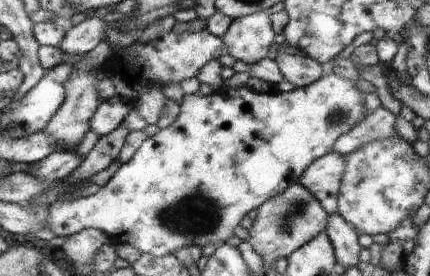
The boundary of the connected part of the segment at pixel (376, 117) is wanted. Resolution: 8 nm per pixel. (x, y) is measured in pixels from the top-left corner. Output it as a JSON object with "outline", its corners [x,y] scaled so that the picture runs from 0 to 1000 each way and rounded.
{"outline":[[[886,377],[872,406],[853,413],[814,478],[795,486],[777,518],[772,547],[812,562],[863,514],[926,493],[919,435],[921,424]]]}

